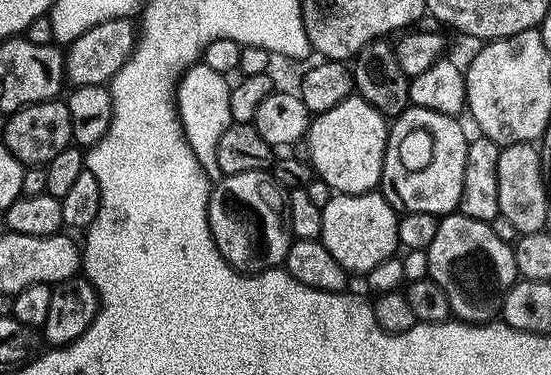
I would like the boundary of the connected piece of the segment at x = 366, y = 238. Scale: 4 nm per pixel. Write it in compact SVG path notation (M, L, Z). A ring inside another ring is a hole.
M380 193L364 195L331 194L328 205L322 207L322 237L320 242L340 261L340 265L348 273L361 271L367 273L374 266L399 250L398 220L399 212L390 206Z

